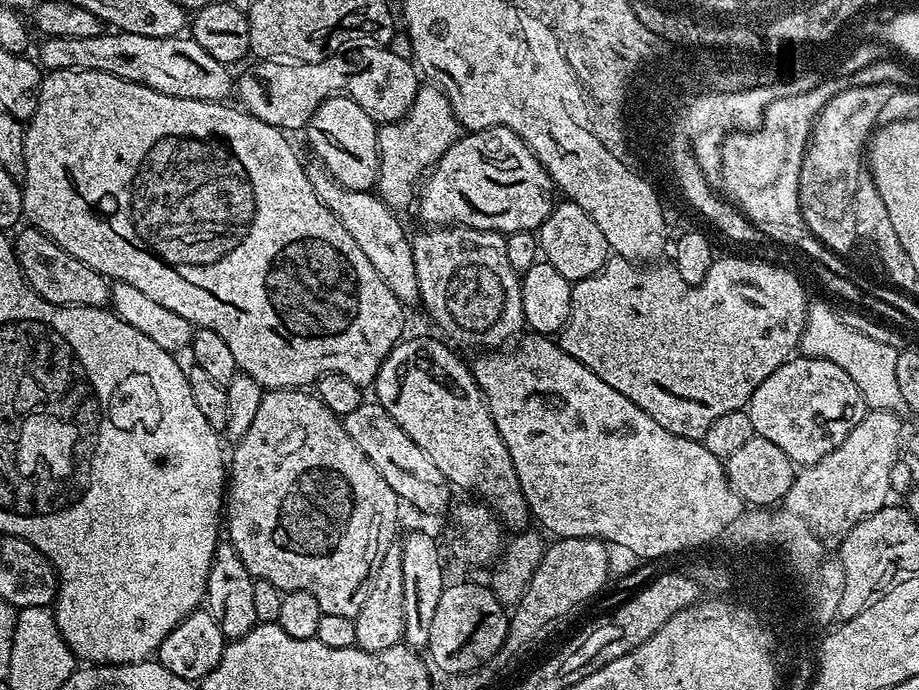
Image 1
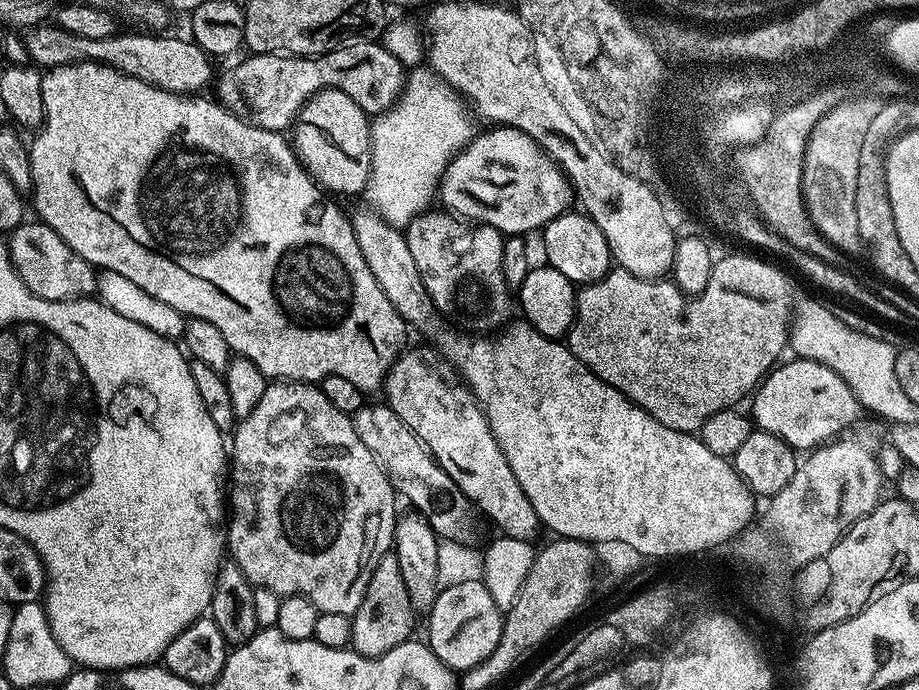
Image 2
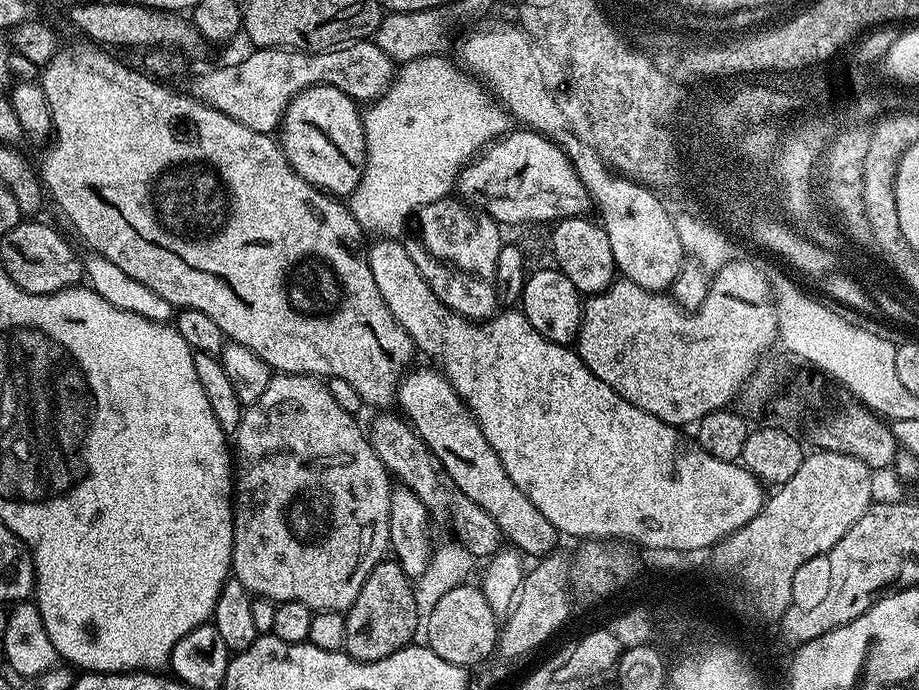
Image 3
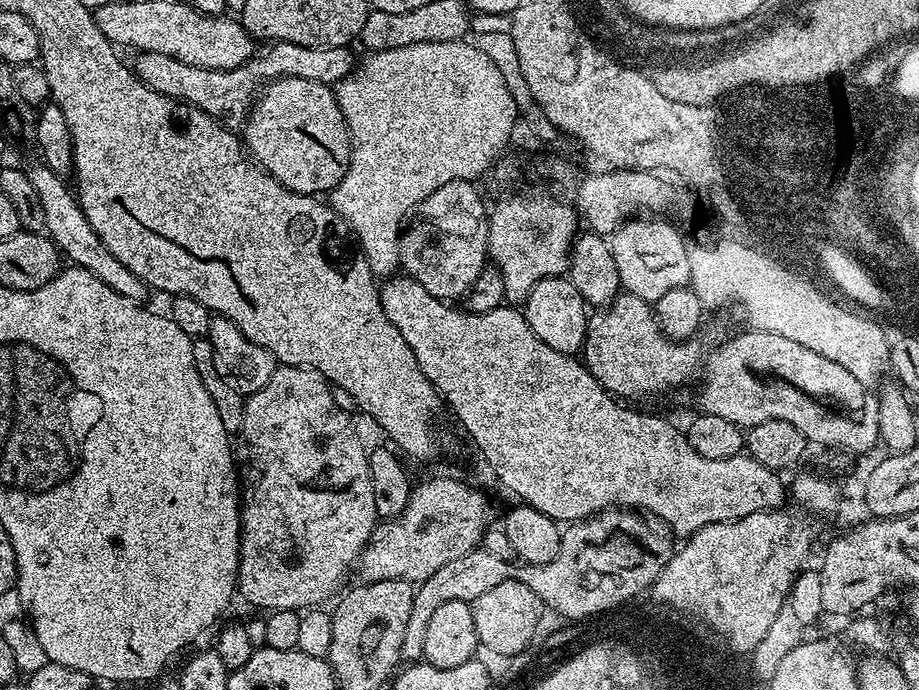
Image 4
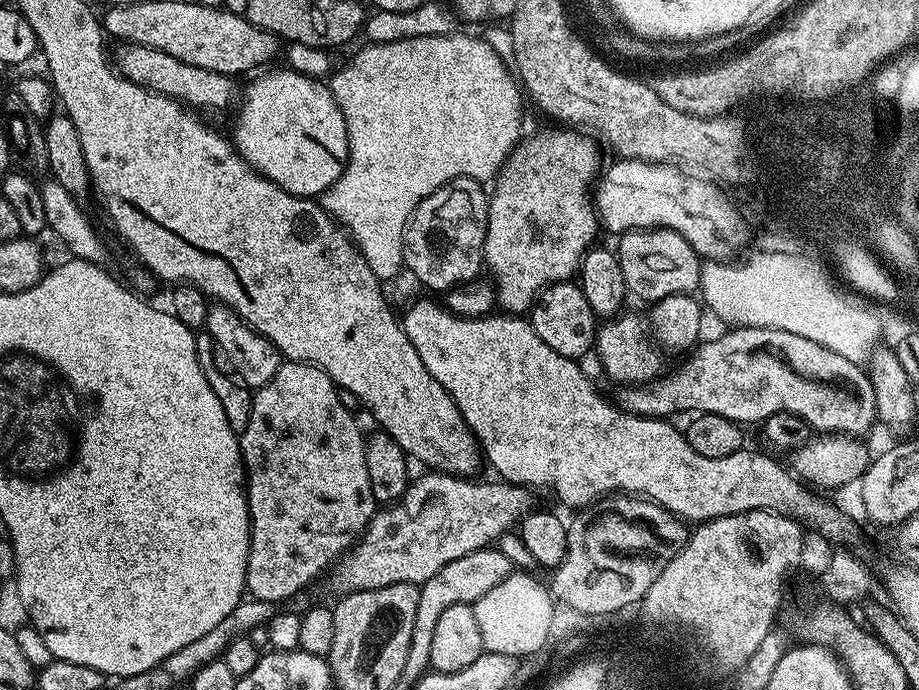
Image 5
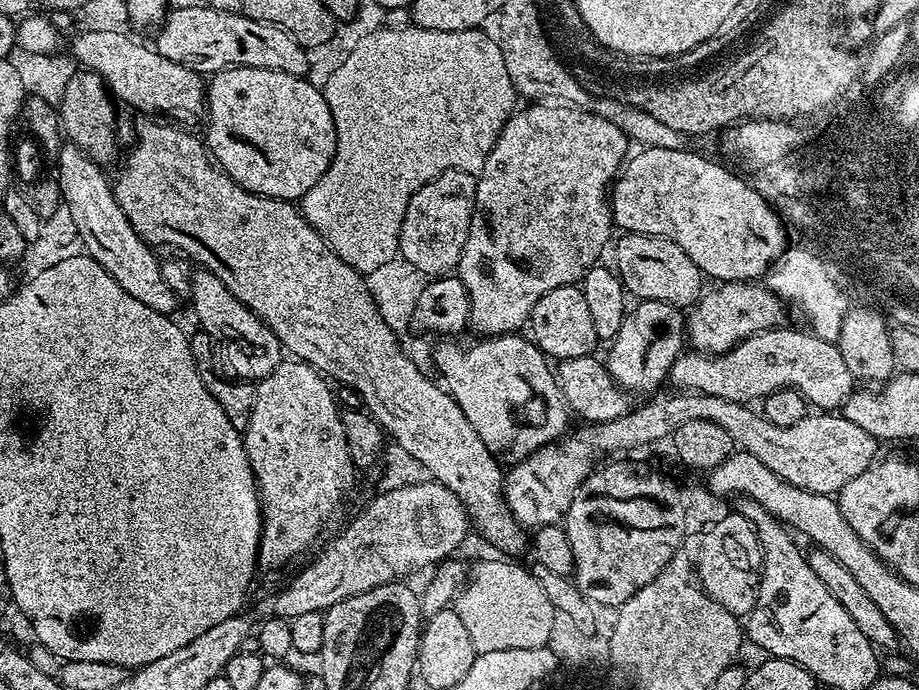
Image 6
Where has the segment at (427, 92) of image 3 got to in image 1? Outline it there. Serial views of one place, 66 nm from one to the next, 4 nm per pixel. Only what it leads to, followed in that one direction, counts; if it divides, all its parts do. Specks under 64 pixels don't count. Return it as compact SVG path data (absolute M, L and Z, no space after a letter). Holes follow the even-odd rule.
M435 86L417 87L416 97L408 114L395 124L383 125L376 137L380 147L380 175L378 177L380 199L393 210L401 210L400 208L406 207L411 200L413 203L422 177L436 167L461 132L462 125L457 120L448 97Z

